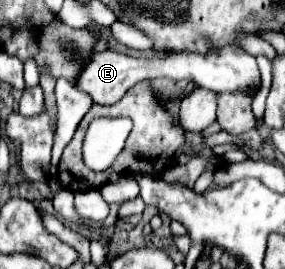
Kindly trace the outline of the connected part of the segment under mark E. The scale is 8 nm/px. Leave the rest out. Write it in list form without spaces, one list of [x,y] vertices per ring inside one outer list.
[[[224,47],[222,51],[200,55],[200,53],[156,53],[152,59],[134,59],[116,51],[94,51],[92,57],[80,69],[80,77],[76,77],[74,87],[88,93],[94,103],[98,105],[112,105],[138,81],[142,79],[156,79],[156,77],[170,77],[170,79],[192,79],[204,89],[212,89],[216,93],[232,93],[232,91],[250,91],[256,93],[260,89],[260,71],[256,59],[246,51],[236,47]]]

